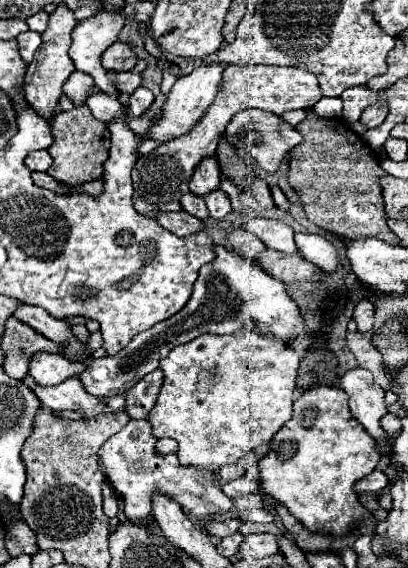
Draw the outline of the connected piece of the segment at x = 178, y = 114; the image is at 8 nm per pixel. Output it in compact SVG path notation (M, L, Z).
M202 64L192 74L178 78L178 82L172 86L172 90L168 94L168 100L166 100L166 106L162 112L162 120L158 120L158 124L152 126L148 138L156 140L156 142L166 142L166 140L186 134L198 122L198 118L202 118L206 108L214 102L224 68L226 68L226 64Z

